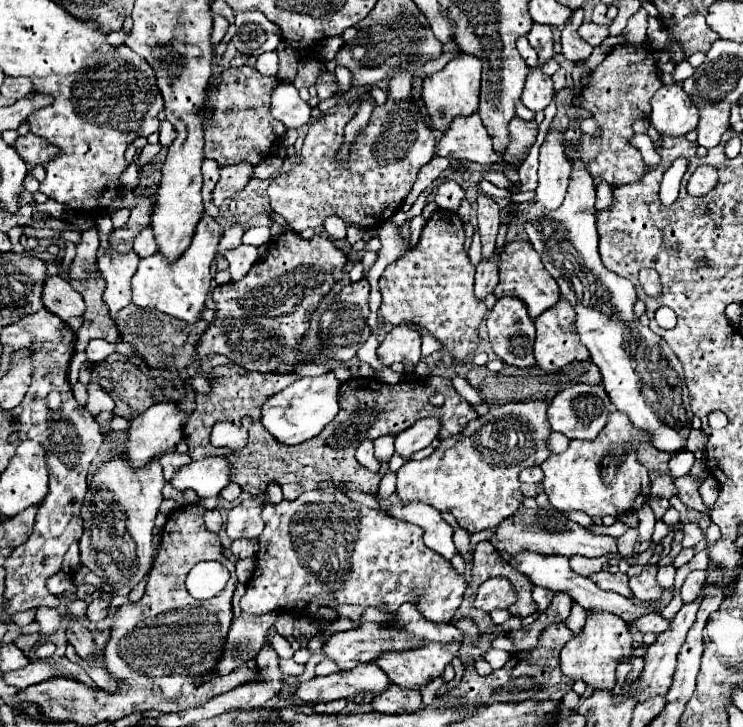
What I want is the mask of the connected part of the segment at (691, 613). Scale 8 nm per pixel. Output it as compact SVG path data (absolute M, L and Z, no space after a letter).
M698 596L698 598L696 598L694 602L690 602L690 604L684 604L684 606L680 608L680 612L674 616L672 626L670 626L664 634L660 634L654 644L650 644L650 646L644 648L644 650L646 650L646 654L644 654L644 670L642 670L642 674L640 674L638 688L632 692L632 694L638 698L638 702L640 702L640 700L646 700L646 698L650 698L650 696L654 696L654 694L662 694L662 696L664 696L664 694L668 692L668 688L670 688L670 684L672 684L672 674L674 674L674 668L676 668L676 654L678 654L678 650L680 650L680 646L682 646L682 642L684 642L684 638L686 638L688 628L694 624L694 618L696 618L700 600L702 600L702 596Z

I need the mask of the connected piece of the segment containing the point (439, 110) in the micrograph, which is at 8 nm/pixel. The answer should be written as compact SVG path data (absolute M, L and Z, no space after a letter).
M458 52L442 70L422 80L422 102L430 114L430 124L434 130L444 134L448 130L448 124L456 116L470 116L478 110L480 68L482 68L482 62L478 58L466 52Z

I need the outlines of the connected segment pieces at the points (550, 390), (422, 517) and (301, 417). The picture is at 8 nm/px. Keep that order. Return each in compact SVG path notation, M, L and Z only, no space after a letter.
M590 360L582 362L572 362L570 366L564 366L558 372L544 372L538 366L530 368L518 368L518 366L504 366L500 372L490 372L486 366L476 366L468 372L466 380L478 390L480 398L486 404L508 404L508 402L528 402L528 400L544 400L552 402L552 398L566 386L570 384L602 384L602 376L598 374L598 366Z
M392 494L388 500L380 502L380 508L384 508L388 514L392 514L398 520L406 520L412 524L418 524L424 530L424 544L438 554L442 554L446 560L450 560L456 554L456 546L452 542L452 526L448 526L440 512L424 502L410 502L402 504Z
M326 372L316 378L300 378L282 392L270 396L262 406L264 428L282 444L302 444L314 436L338 414L340 410L340 386L342 382L334 372Z

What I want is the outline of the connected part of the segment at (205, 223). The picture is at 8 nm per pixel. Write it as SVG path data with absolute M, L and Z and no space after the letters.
M202 216L194 232L192 244L176 262L166 262L160 254L140 260L138 270L132 278L132 304L166 312L182 322L196 324L202 318L202 310L206 308L206 298L208 298L210 282L212 282L210 264L214 256L218 254L220 236L222 236L220 224L210 216Z

